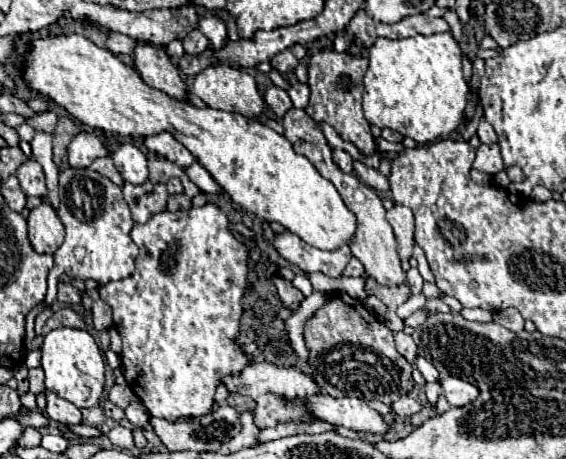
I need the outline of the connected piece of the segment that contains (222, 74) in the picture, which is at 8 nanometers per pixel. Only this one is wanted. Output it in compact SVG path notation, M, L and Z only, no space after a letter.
M213 64L195 76L191 92L195 96L199 96L209 108L217 108L217 110L225 110L225 112L239 112L247 118L253 118L253 116L261 114L261 110L263 110L263 98L257 92L255 78L251 74L247 74L243 68Z

